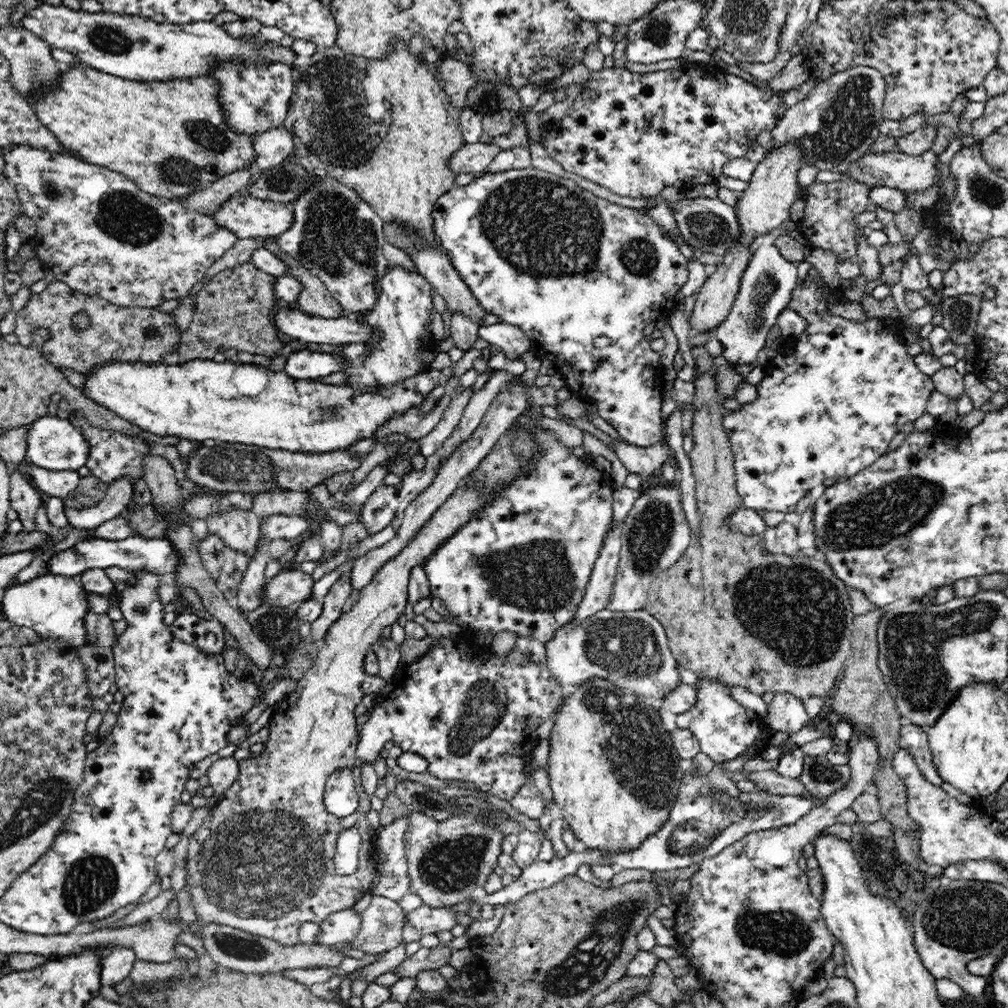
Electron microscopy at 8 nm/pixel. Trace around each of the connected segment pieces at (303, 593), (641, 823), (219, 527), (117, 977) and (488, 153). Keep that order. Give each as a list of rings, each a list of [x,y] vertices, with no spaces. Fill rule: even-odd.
[[[299,568],[283,569],[269,584],[265,583],[262,599],[276,607],[302,604],[312,598],[314,584],[314,578]]]
[[[592,680],[586,683],[578,691],[566,698],[561,706],[561,710],[556,713],[555,724],[549,735],[550,739],[550,756],[546,770],[549,776],[549,784],[553,791],[553,800],[560,807],[563,814],[564,825],[569,827],[590,851],[599,851],[603,854],[614,854],[614,852],[630,852],[637,850],[640,844],[654,835],[663,825],[670,820],[670,814],[676,809],[674,804],[678,800],[678,792],[685,771],[680,769],[680,760],[678,753],[674,750],[674,745],[669,735],[669,731],[664,727],[662,719],[658,713],[658,708],[653,702],[645,702],[630,692],[623,692],[622,689],[614,687],[610,681]]]
[[[232,508],[228,512],[208,516],[209,534],[216,535],[226,547],[254,557],[261,540],[261,518],[250,510]]]
[[[116,947],[102,960],[101,981],[104,986],[116,986],[133,976],[132,964],[136,962],[136,953],[132,947]]]
[[[466,143],[465,147],[450,156],[449,166],[457,174],[475,174],[478,176],[484,174],[484,170],[488,168],[488,165],[494,160],[494,156],[500,151],[500,148],[496,148],[491,143]]]

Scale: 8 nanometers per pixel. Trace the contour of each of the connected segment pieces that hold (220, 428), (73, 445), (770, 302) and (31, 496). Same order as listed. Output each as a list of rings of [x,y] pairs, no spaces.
[[[194,359],[188,360],[188,362],[184,364],[176,364],[176,365],[167,365],[165,363],[160,364],[149,364],[149,363],[126,363],[119,362],[117,363],[105,363],[98,364],[97,367],[93,369],[93,371],[88,372],[88,374],[84,375],[84,388],[82,388],[82,393],[86,395],[86,397],[96,401],[96,403],[101,405],[106,405],[106,408],[110,409],[118,413],[118,416],[121,416],[124,420],[130,421],[132,424],[139,426],[145,431],[151,432],[152,434],[158,436],[177,436],[179,439],[188,438],[189,441],[204,441],[208,440],[208,438],[212,438],[216,442],[233,442],[240,444],[250,444],[261,446],[262,448],[272,448],[272,449],[282,449],[282,450],[290,450],[292,452],[305,452],[305,453],[323,453],[330,451],[341,451],[346,448],[350,448],[352,444],[356,444],[358,440],[366,440],[366,438],[370,438],[370,436],[374,436],[376,432],[378,432],[378,428],[380,426],[384,426],[384,424],[388,423],[388,420],[394,416],[394,414],[402,414],[402,412],[406,412],[406,410],[410,410],[410,408],[414,408],[414,406],[418,406],[418,404],[422,404],[424,400],[426,400],[426,396],[438,386],[438,378],[441,376],[440,367],[435,365],[426,372],[422,372],[420,374],[414,375],[413,377],[408,377],[404,380],[398,380],[398,383],[392,383],[390,385],[386,385],[385,387],[352,387],[352,385],[336,385],[336,384],[328,384],[322,383],[319,381],[308,381],[304,379],[298,379],[291,377],[288,373],[284,371],[272,371],[268,367],[264,367],[262,365],[256,363],[241,363],[232,360],[223,360],[222,362],[215,362],[213,360],[204,360],[204,359]]]
[[[44,415],[28,425],[26,460],[47,471],[76,471],[88,461],[90,443],[68,419]]]
[[[769,239],[759,241],[754,246],[748,266],[742,273],[739,291],[730,314],[709,337],[709,340],[716,339],[720,342],[722,358],[727,362],[724,370],[714,370],[716,390],[720,393],[722,405],[728,398],[734,398],[738,386],[745,382],[745,376],[736,373],[734,366],[746,366],[758,358],[760,351],[767,347],[768,332],[778,322],[780,312],[792,302],[792,292],[799,280],[796,266],[797,263],[786,259]]]
[[[7,463],[10,475],[10,504],[18,513],[18,520],[23,524],[24,532],[35,530],[36,511],[45,503],[42,494],[16,467],[14,463]]]

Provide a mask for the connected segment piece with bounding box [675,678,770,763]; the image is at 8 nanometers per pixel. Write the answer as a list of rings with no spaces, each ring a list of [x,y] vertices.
[[[699,679],[698,702],[682,714],[676,715],[676,724],[678,728],[686,729],[698,739],[700,750],[710,756],[714,762],[730,762],[734,758],[740,758],[748,752],[748,748],[756,746],[756,750],[752,756],[755,758],[757,752],[762,746],[766,747],[767,740],[762,733],[766,731],[763,719],[750,709],[740,705],[732,696],[730,696],[729,688],[718,681],[710,681],[708,679]]]

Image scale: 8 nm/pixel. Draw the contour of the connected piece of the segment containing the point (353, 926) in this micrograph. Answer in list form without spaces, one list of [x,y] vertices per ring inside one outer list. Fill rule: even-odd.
[[[354,909],[339,910],[329,914],[319,925],[320,934],[313,944],[336,944],[352,942],[359,931],[360,913]]]

